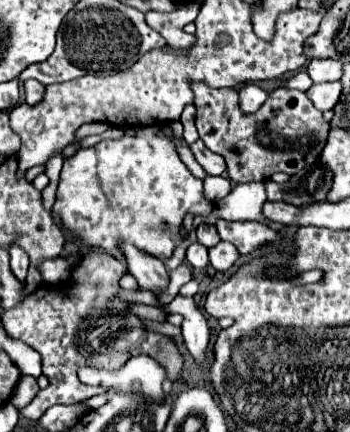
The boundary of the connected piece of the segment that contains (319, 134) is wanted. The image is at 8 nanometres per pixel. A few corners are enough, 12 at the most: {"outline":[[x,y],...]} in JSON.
{"outline":[[194,83],[196,129],[234,183],[298,173],[328,123],[278,87],[252,115]]}

